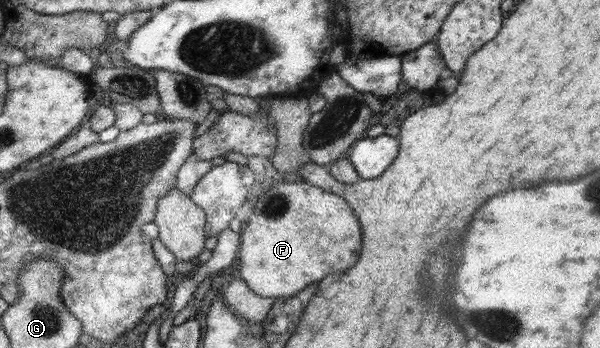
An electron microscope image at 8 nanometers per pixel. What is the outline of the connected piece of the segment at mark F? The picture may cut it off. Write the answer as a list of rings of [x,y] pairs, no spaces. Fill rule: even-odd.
[[[305,181],[275,183],[258,198],[248,219],[247,225],[240,232],[240,278],[260,297],[293,297],[309,284],[333,272],[345,272],[357,262],[361,252],[361,238],[364,233],[361,232],[360,220],[355,216],[355,211],[349,208],[343,196],[324,191]]]

